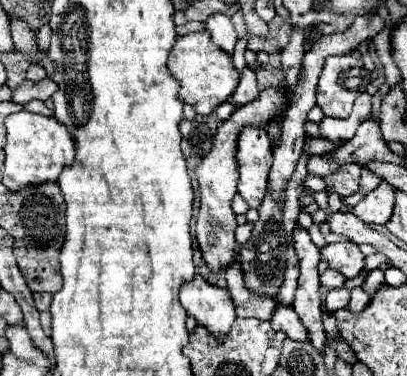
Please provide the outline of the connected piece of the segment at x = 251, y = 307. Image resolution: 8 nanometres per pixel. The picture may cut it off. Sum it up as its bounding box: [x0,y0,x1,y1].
[227,261,275,321]

